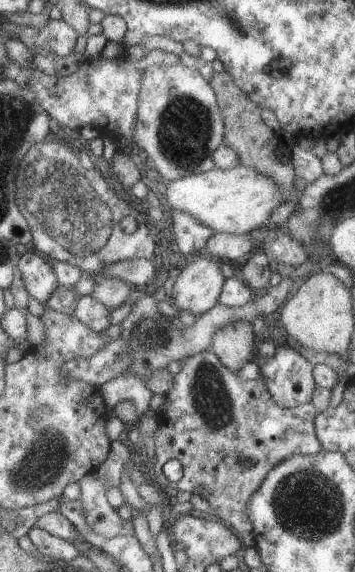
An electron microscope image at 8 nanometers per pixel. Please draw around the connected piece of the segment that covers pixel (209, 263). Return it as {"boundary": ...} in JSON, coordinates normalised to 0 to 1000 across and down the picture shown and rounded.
{"boundary":[[[566,444],[521,460],[493,491],[490,531],[552,556],[611,537],[631,505],[628,458]]]}

